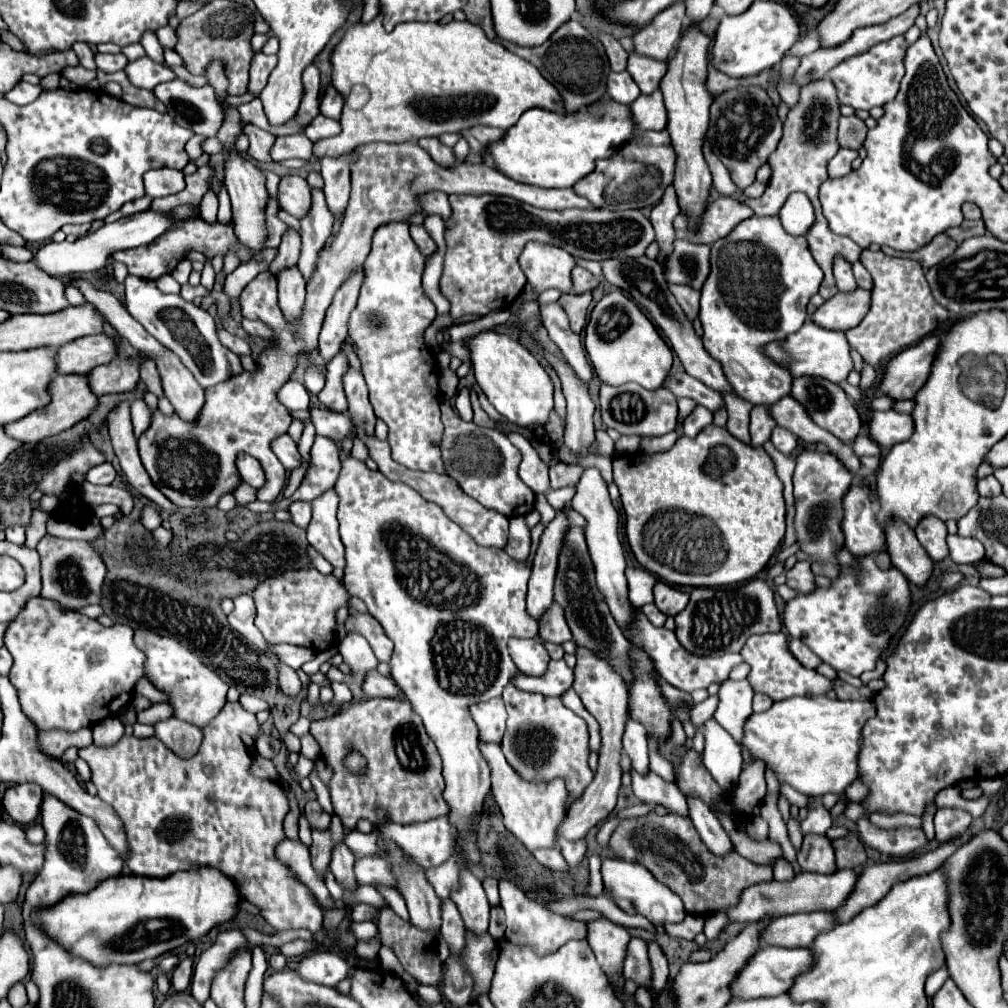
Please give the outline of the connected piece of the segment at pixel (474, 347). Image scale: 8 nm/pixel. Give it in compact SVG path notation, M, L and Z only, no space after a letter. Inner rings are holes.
M487 330L467 340L471 348L471 366L479 388L495 410L519 426L545 426L553 410L553 382L537 358L507 334Z

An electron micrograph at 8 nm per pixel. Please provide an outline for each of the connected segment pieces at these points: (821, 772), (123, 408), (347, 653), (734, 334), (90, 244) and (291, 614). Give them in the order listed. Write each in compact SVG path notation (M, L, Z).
M813 696L813 698L787 698L775 702L765 712L753 712L751 718L743 724L743 742L745 750L755 754L755 760L765 762L765 768L773 770L779 784L789 784L795 790L807 796L823 796L827 792L841 794L845 788L857 778L857 752L861 746L861 728L863 724L875 716L873 702L843 702L843 700L829 700L827 696Z
M129 400L119 402L117 408L113 408L107 416L107 424L109 424L109 436L111 436L111 444L113 450L119 458L121 470L127 478L127 482L145 498L149 498L153 504L157 504L163 512L175 512L177 506L173 506L173 502L155 488L155 484L151 482L147 470L141 464L141 458L137 454L137 438L133 434L133 426L131 426L131 416L129 416Z
M347 634L343 642L337 646L337 650L343 656L343 662L351 666L351 674L343 674L339 668L331 668L327 672L327 678L335 682L345 682L353 692L353 700L363 702L365 700L365 694L361 690L363 674L367 674L367 670L373 670L379 664L379 660L375 658L367 640L359 634Z
M751 216L731 230L731 234L711 246L711 274L701 288L701 324L703 324L703 344L707 352L723 364L727 380L735 392L749 404L771 404L779 398L791 394L791 374L765 358L761 346L773 340L783 340L787 334L799 330L807 318L807 302L817 294L823 272L813 260L807 240L791 236L783 230L777 216Z
M181 206L173 212L173 216L163 216L151 210L121 218L113 224L103 224L99 230L85 234L81 238L77 238L75 242L49 242L43 248L37 250L35 264L39 266L39 270L43 270L49 276L67 276L67 274L77 274L77 272L95 272L99 268L105 268L105 262L109 260L109 256L117 250L127 250L127 248L135 248L135 246L143 246L147 242L153 242L157 236L161 236L173 222L179 222L183 218L189 218L191 210L187 206Z
M315 568L285 570L283 574L263 580L253 590L257 606L255 624L269 644L295 644L323 652L333 646L337 628L337 610L349 608L351 594L335 574L321 574Z

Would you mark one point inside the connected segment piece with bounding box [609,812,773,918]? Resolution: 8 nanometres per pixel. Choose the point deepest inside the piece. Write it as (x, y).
(667, 846)

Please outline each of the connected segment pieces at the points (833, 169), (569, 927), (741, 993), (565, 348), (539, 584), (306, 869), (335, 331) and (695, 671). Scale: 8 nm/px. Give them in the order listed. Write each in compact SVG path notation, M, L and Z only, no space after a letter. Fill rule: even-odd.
M841 148L833 158L831 162L827 164L827 172L829 172L829 178L843 178L847 176L853 168L851 168L851 162L857 158L857 152L855 150L847 150L847 148Z
M507 878L499 880L499 894L501 894L501 906L507 914L505 938L509 942L515 942L517 946L531 946L537 954L551 954L551 950L557 950L565 942L587 936L587 928L583 922L563 918L559 914L545 910L541 904L525 898L525 894L513 882L507 882Z
M763 946L747 960L747 966L743 966L743 970L735 976L735 982L731 982L731 996L733 1000L753 1000L785 994L791 988L793 978L811 966L811 960L813 956L809 948Z
M559 302L539 304L539 308L541 308L541 320L549 332L549 338L561 348L565 360L577 372L577 376L589 384L593 380L593 370L589 366L585 348L579 342L579 336L575 332L571 332L571 328L569 328L569 320L567 320L563 308L559 306Z
M561 510L541 534L527 592L527 612L533 618L539 618L553 602L555 566L559 564L559 546L563 546L563 534L567 534L567 526L571 526L571 522Z
M283 840L275 846L275 856L315 894L315 898L319 898L319 902L325 908L333 908L333 898L331 898L325 882L321 882L321 878L311 868L309 850L305 844L293 842L293 840Z
M361 268L341 286L339 294L335 294L333 304L327 310L321 334L319 334L319 356L323 362L331 362L331 358L341 350L341 344L347 340L347 322L351 310L355 310L355 302L361 288Z
M639 610L637 612L637 622L629 632L629 638L633 642L637 642L653 660L657 672L675 688L683 690L683 692L693 692L697 688L707 688L713 682L723 682L729 678L729 672L735 664L743 662L741 654L723 654L723 656L715 656L715 658L699 658L697 654L687 654L687 650L683 650L683 646L679 646L679 640L675 638L673 630L667 628L657 628L651 626L651 622L645 618L645 614Z

